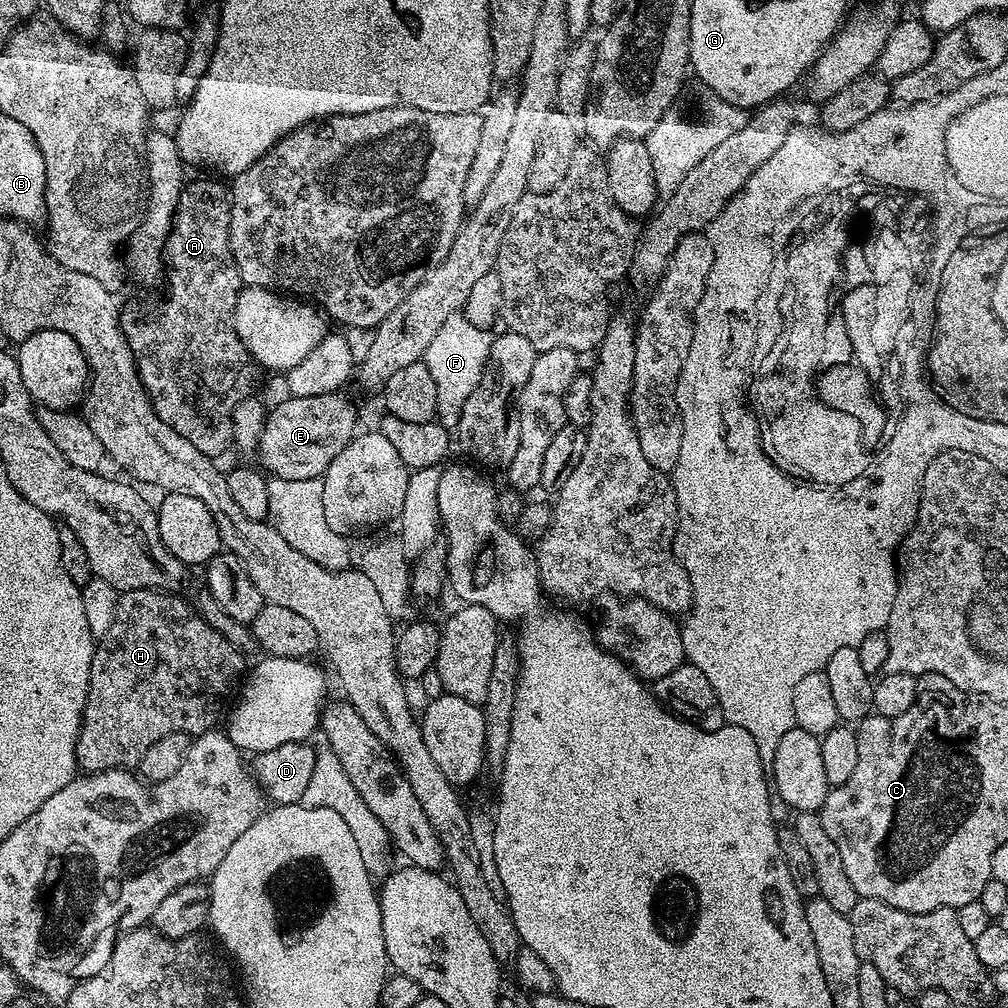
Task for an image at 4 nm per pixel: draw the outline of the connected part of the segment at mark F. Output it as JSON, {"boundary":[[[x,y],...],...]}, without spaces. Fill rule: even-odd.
{"boundary":[[[463,311],[455,312],[446,322],[442,322],[442,330],[434,334],[430,346],[426,346],[422,363],[426,370],[430,370],[430,378],[434,378],[434,390],[436,391],[435,419],[446,429],[455,429],[460,421],[462,406],[470,394],[478,386],[478,382],[484,373],[484,367],[488,364],[490,346],[493,342],[491,335],[487,336],[483,327],[471,324]]]}

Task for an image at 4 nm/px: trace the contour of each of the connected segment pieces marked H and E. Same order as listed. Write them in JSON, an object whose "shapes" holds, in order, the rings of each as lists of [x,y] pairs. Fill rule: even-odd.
{"shapes":[[[[143,588],[142,590],[120,593],[114,622],[110,625],[110,630],[106,630],[106,634],[99,637],[96,653],[90,666],[90,682],[84,703],[84,717],[80,723],[80,733],[76,743],[76,762],[85,773],[105,772],[111,768],[131,769],[133,766],[139,765],[142,754],[146,754],[146,750],[150,746],[154,746],[154,742],[158,742],[158,738],[166,738],[166,734],[174,734],[175,732],[187,732],[189,736],[195,738],[202,732],[213,731],[221,723],[226,712],[226,705],[245,671],[244,658],[246,656],[243,651],[231,645],[230,642],[226,642],[226,638],[222,638],[222,634],[218,634],[218,630],[214,630],[208,625],[194,611],[193,605],[189,601],[187,604],[182,597],[183,595],[180,594],[161,592],[158,588]]],[[[341,390],[330,394],[314,394],[314,398],[289,395],[288,400],[282,401],[281,404],[276,404],[273,408],[271,405],[270,411],[264,417],[264,432],[260,436],[258,445],[261,460],[259,463],[262,465],[263,471],[287,480],[323,477],[334,458],[342,453],[343,448],[358,432],[356,404],[346,393],[347,391]]]]}

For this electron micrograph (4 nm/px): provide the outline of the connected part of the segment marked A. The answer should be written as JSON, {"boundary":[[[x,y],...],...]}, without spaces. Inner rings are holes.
{"boundary":[[[189,179],[187,183],[185,183],[183,190],[180,191],[178,206],[172,219],[172,229],[168,235],[168,241],[164,243],[164,254],[162,257],[162,264],[166,269],[166,276],[168,272],[168,297],[161,302],[160,309],[158,309],[157,312],[147,312],[144,308],[125,307],[120,313],[120,328],[124,331],[126,342],[134,354],[136,369],[142,378],[142,386],[146,390],[146,394],[158,414],[158,418],[162,422],[169,424],[171,428],[181,429],[184,437],[190,442],[194,442],[194,446],[198,446],[198,450],[202,450],[202,454],[213,458],[220,458],[220,455],[227,450],[228,444],[230,448],[230,441],[232,440],[232,412],[238,406],[238,402],[244,400],[244,397],[253,395],[255,388],[252,387],[256,384],[258,365],[246,350],[242,338],[238,338],[236,327],[234,326],[234,310],[236,309],[236,299],[240,296],[242,281],[240,279],[240,272],[236,269],[232,251],[230,250],[230,192],[225,185],[223,188],[223,186],[219,184],[219,182],[221,183],[219,179],[208,179],[212,180]]]}

